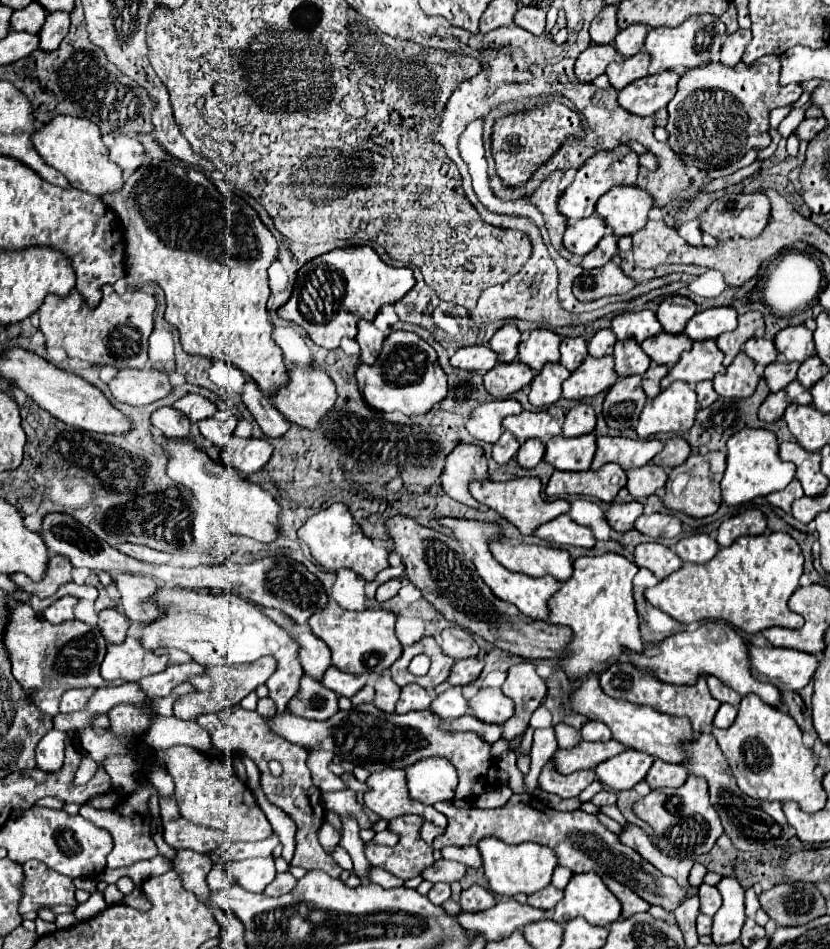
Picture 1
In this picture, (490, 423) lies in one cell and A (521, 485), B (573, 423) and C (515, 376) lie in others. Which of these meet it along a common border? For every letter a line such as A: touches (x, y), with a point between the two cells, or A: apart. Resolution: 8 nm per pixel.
A: apart
B: apart
C: touches (499, 398)

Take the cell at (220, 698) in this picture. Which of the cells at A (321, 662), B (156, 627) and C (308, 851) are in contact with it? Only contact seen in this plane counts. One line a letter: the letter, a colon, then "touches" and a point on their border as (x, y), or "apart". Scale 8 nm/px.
A: apart
B: touches (249, 662)
C: touches (216, 712)

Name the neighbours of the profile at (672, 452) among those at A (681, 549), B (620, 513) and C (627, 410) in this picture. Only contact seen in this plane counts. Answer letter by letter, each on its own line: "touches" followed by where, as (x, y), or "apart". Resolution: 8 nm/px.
A: apart
B: apart
C: apart

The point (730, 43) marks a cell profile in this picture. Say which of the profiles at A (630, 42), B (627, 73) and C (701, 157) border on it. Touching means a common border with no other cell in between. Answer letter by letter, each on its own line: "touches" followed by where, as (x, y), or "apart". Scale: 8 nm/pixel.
A: apart
B: apart
C: touches (729, 65)

